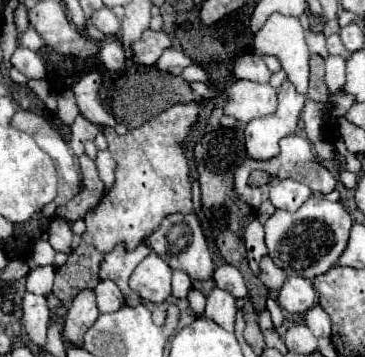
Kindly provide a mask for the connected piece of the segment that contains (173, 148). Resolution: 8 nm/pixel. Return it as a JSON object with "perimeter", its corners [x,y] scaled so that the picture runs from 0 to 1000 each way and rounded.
{"perimeter":[[[540,286],[479,291],[447,308],[430,331],[353,364],[337,381],[326,381],[310,359],[282,359],[282,375],[299,398],[299,426],[321,454],[315,515],[266,566],[266,577],[233,599],[227,616],[238,644],[222,661],[216,695],[205,695],[173,751],[156,751],[145,824],[162,840],[189,852],[222,812],[255,812],[271,790],[271,739],[282,734],[282,717],[321,683],[342,683],[342,695],[359,706],[403,661],[414,661],[425,639],[436,639],[458,599],[529,594],[501,392],[540,342],[540,314]]]}

